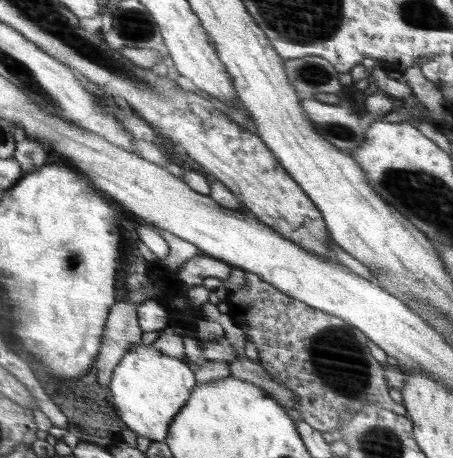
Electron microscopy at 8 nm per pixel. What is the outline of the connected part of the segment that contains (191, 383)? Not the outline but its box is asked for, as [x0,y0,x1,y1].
[111,343,199,441]

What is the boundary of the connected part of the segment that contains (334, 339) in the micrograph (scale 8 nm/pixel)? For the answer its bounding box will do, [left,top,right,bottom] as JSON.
[226,270,407,433]

